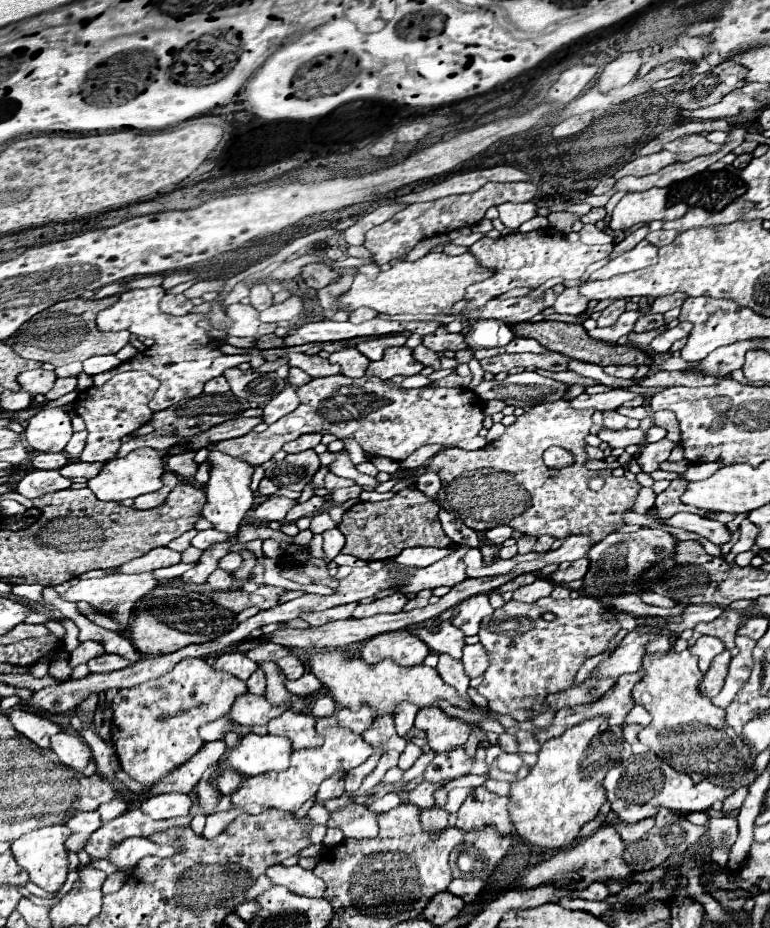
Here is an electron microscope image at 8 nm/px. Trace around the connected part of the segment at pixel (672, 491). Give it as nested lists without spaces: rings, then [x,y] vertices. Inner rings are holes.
[[[675,479],[675,481],[671,481],[671,485],[669,485],[663,493],[657,495],[655,505],[657,505],[659,517],[671,517],[671,515],[677,513],[677,511],[693,511],[693,513],[699,513],[699,515],[707,515],[707,511],[691,509],[691,507],[687,507],[687,505],[681,503],[679,497],[681,497],[681,493],[685,491],[685,485],[687,485],[687,481]]]

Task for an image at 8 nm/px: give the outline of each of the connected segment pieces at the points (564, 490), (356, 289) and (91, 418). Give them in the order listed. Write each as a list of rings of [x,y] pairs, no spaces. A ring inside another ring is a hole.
[[[565,399],[555,401],[555,403],[535,405],[529,411],[525,411],[521,417],[517,417],[515,423],[505,427],[505,433],[499,439],[485,445],[483,449],[461,451],[461,449],[451,447],[451,449],[439,451],[429,461],[429,465],[433,465],[433,469],[437,469],[441,483],[447,489],[447,493],[437,495],[437,505],[443,507],[447,513],[457,513],[457,517],[461,517],[461,521],[467,527],[471,527],[479,533],[485,533],[497,525],[509,525],[515,531],[521,531],[521,533],[533,535],[533,537],[547,533],[551,537],[563,539],[567,535],[585,533],[585,535],[591,535],[595,543],[601,541],[607,533],[613,531],[615,525],[623,523],[621,515],[625,509],[629,509],[635,503],[635,497],[637,497],[641,485],[637,481],[627,481],[625,477],[615,477],[611,470],[594,471],[585,467],[585,461],[587,461],[585,437],[589,435],[589,429],[593,425],[593,421],[591,421],[593,413],[595,413],[595,409],[573,409],[571,403]],[[551,445],[559,445],[575,455],[575,463],[571,469],[553,471],[553,469],[545,467],[543,451],[549,449]],[[602,474],[605,479],[603,487],[597,491],[589,489],[589,479]]]
[[[427,253],[425,257],[409,263],[395,261],[391,269],[381,271],[377,277],[367,277],[357,273],[349,291],[337,297],[335,307],[347,313],[353,313],[359,307],[369,307],[385,315],[439,315],[447,313],[459,299],[465,295],[465,287],[477,281],[483,281],[491,275],[491,269],[485,269],[477,263],[471,253],[457,257],[445,253]]]
[[[127,371],[117,373],[111,377],[103,387],[91,387],[87,391],[81,391],[75,401],[75,413],[85,421],[89,437],[83,453],[79,455],[79,461],[109,461],[115,457],[121,439],[131,435],[141,425],[149,423],[153,411],[149,409],[149,401],[153,393],[157,391],[159,381],[147,373],[141,371]]]

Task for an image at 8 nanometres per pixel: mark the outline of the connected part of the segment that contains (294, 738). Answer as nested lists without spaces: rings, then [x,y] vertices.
[[[285,711],[281,717],[267,723],[271,735],[289,737],[293,749],[315,749],[321,747],[321,737],[315,733],[315,717],[309,713],[293,713]]]

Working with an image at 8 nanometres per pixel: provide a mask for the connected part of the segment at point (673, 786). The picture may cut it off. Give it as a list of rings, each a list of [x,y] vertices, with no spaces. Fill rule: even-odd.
[[[655,753],[631,755],[621,765],[609,769],[609,773],[603,779],[603,787],[607,791],[611,809],[617,813],[617,819],[625,821],[625,823],[635,823],[645,817],[653,817],[657,813],[657,807],[667,807],[675,813],[707,811],[715,801],[723,801],[725,797],[735,793],[735,789],[713,785],[707,779],[703,779],[701,783],[695,785],[689,775],[675,771],[663,759],[659,759]]]

